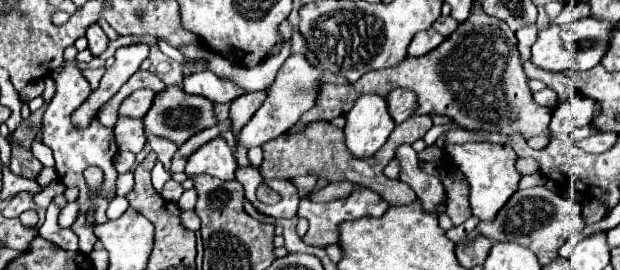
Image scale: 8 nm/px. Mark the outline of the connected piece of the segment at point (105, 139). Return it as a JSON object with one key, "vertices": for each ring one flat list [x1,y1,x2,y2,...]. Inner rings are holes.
{"vertices":[[65,61,57,71,53,71,53,79,57,83,57,93,53,97,53,101,47,105,45,109,45,115,43,115,43,143,47,147,53,149,53,157,55,157,55,169,59,173,59,181,65,185,65,187,77,187,79,189,79,197,77,197,77,205,79,205,79,215,77,215,77,221,71,225,71,229,77,233,79,237,79,249,83,253,91,253,93,251,93,245,97,241,95,233,91,227,85,225,85,213,91,205,95,205,95,219,97,223,105,223,107,221,107,207,111,203,111,199,115,199,117,191,115,191,115,185,117,185,117,177,119,173,115,171,115,165,113,165,113,155,117,153,117,145,115,145,115,137,113,137,113,129,107,129,103,127,97,119,91,121,91,125,87,129,77,129,71,125,69,117,71,113,81,105,81,101,87,99,87,95,91,93,91,87,87,83,87,79,81,75,79,67,71,61],[87,167,99,167,103,169,105,173,105,183,103,183,103,189,101,189,101,195,97,199,93,199,89,195,89,189,85,185,85,179,83,179,83,171]]}

